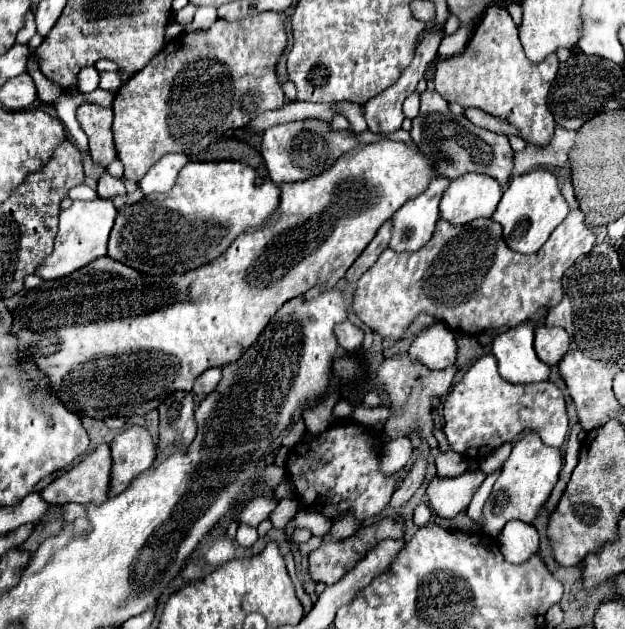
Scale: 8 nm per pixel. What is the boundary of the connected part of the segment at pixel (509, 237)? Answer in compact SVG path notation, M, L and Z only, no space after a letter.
M532 170L526 172L526 184L522 180L508 182L504 196L492 218L502 224L504 240L512 250L520 254L532 254L542 248L552 230L556 230L556 226L568 216L568 212L570 206L560 194L556 176L548 170Z

